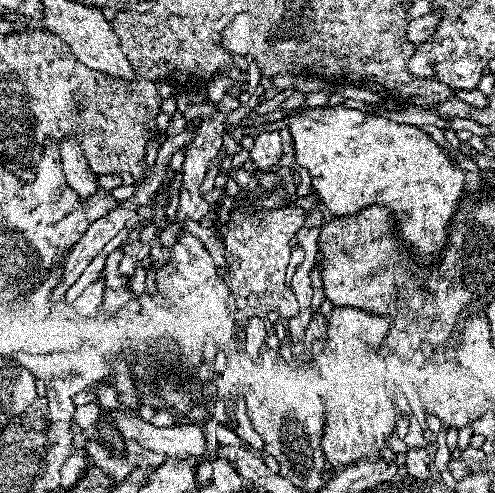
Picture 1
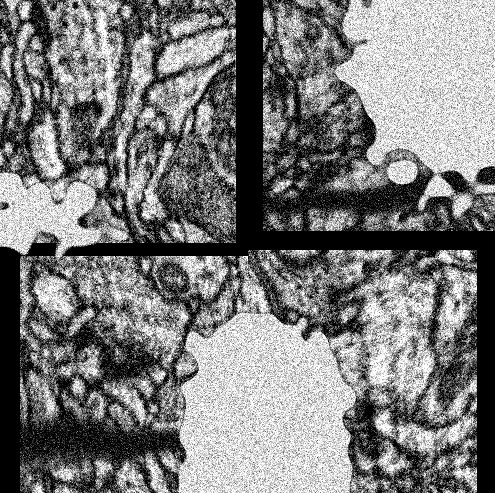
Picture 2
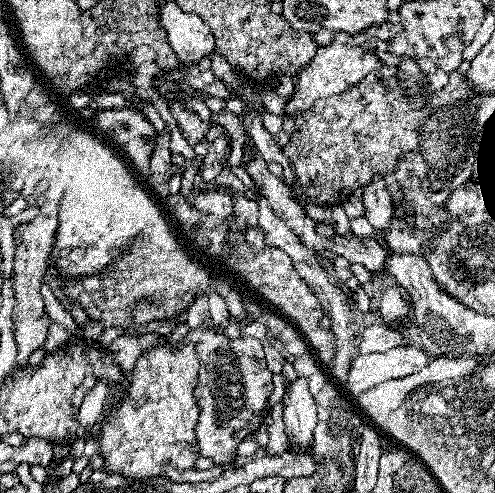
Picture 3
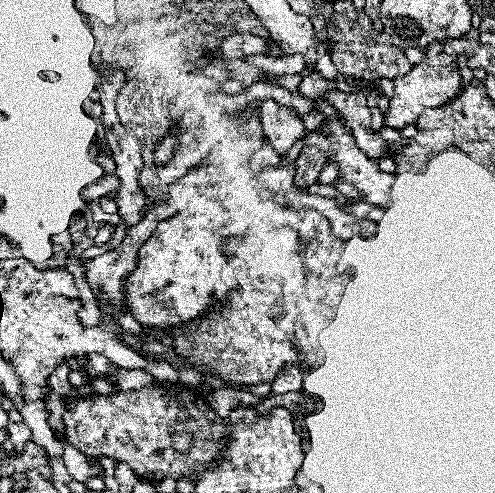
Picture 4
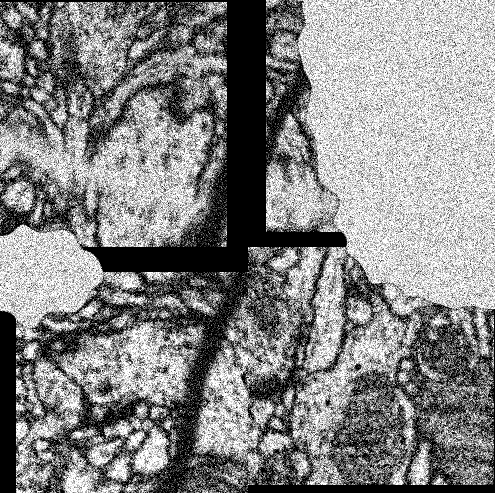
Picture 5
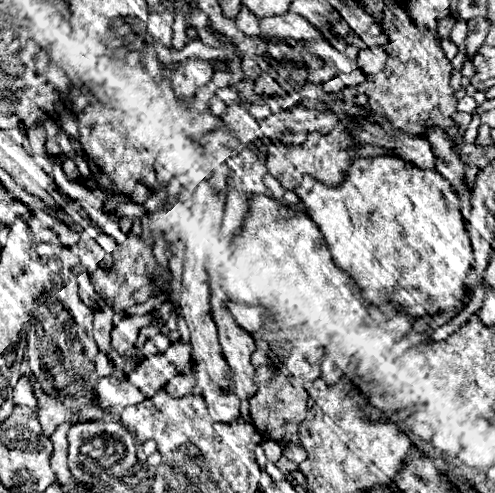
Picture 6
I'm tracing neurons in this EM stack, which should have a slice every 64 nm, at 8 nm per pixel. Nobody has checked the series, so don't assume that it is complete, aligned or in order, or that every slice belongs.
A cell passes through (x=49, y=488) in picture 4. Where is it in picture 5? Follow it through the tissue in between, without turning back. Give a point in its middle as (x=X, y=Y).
(x=79, y=482)

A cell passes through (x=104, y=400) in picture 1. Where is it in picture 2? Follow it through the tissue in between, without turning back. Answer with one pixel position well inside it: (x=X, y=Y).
(x=149, y=114)

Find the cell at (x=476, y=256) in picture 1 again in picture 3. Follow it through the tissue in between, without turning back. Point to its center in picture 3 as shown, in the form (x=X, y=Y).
(x=158, y=276)

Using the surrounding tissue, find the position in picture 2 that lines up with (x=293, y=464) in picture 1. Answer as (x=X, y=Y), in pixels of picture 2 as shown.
(x=457, y=396)

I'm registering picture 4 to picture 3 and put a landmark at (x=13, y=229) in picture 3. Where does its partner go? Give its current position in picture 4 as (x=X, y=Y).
(x=89, y=267)

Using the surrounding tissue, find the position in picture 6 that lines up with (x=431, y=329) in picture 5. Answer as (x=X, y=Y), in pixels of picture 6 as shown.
(x=116, y=430)

